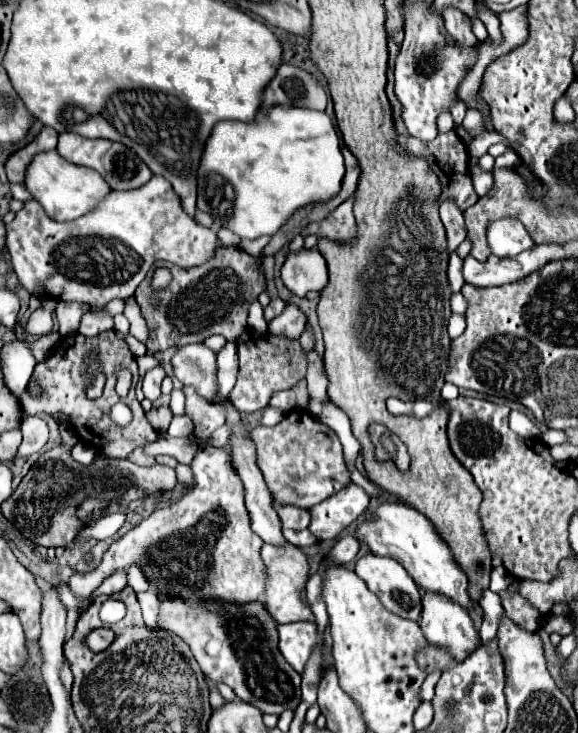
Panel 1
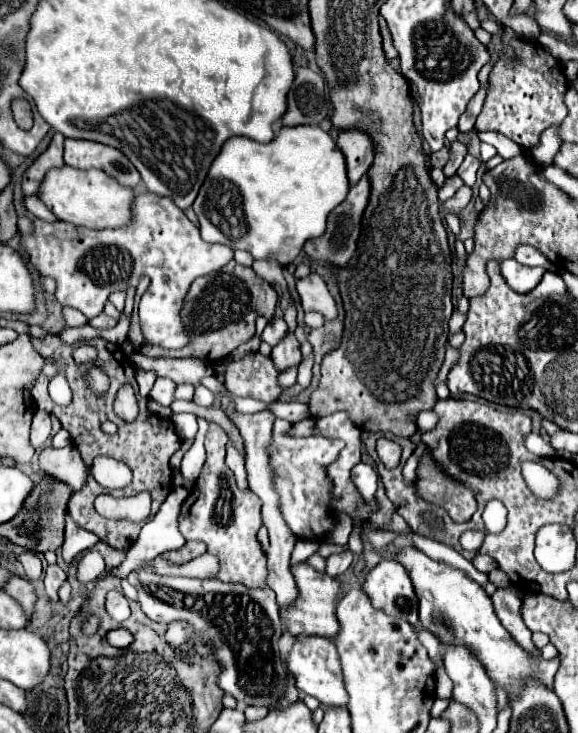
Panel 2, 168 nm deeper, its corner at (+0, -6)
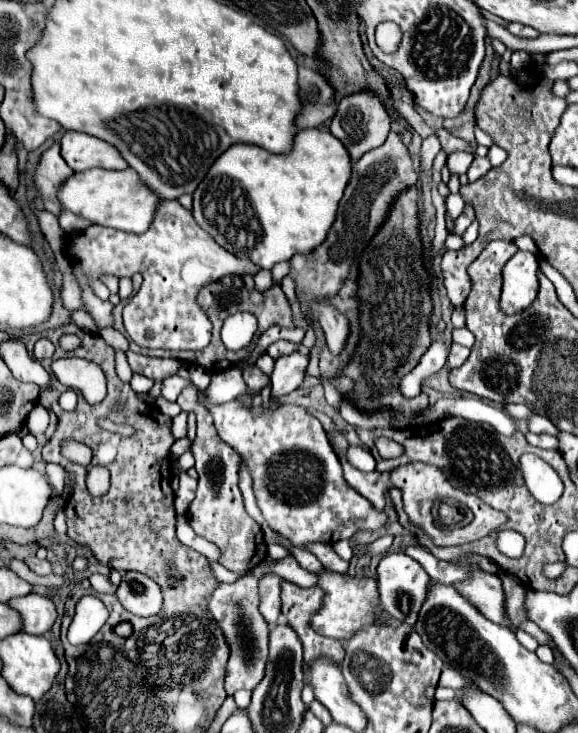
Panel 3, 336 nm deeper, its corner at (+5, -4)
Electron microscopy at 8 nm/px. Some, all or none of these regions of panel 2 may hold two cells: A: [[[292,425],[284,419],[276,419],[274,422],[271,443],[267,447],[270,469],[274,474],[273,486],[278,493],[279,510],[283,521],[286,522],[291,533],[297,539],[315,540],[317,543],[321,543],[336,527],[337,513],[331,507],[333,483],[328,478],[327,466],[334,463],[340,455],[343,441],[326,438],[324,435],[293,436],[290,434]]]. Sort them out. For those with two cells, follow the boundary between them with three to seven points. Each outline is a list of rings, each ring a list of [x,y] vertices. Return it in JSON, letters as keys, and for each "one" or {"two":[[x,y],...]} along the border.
{"A":"one"}

